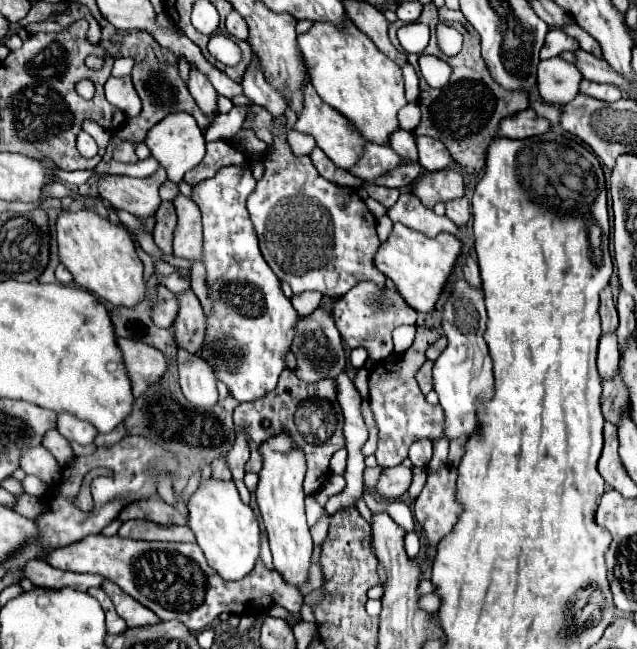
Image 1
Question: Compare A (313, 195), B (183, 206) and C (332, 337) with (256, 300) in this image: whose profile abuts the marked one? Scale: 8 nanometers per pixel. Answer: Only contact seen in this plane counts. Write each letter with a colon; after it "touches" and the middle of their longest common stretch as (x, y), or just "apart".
A: touches (257, 236)
B: touches (201, 226)
C: touches (295, 333)

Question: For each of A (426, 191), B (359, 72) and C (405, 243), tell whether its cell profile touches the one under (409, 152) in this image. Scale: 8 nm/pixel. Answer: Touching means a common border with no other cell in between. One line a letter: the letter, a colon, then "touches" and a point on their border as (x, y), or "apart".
A: apart
B: touches (391, 135)
C: apart

